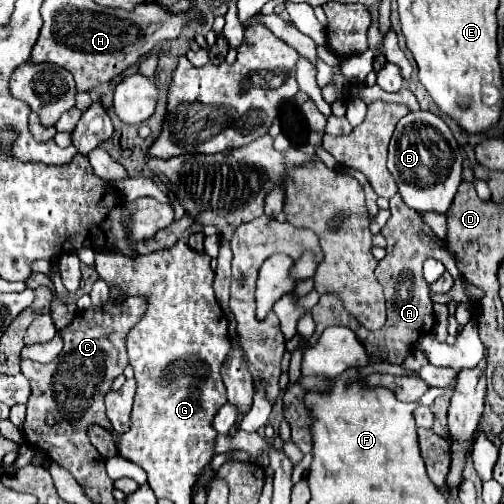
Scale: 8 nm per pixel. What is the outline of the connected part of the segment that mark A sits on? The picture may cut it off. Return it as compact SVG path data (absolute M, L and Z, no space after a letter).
M401 197L391 199L391 219L389 223L381 229L381 235L387 241L385 259L379 261L375 269L377 281L383 285L385 299L387 299L387 323L379 331L367 331L347 309L343 309L343 303L337 295L321 295L319 303L311 309L313 321L315 321L315 333L307 345L315 345L319 335L333 325L345 325L353 329L363 347L367 349L371 363L375 361L389 361L389 363L401 363L405 355L413 349L413 345L423 337L423 333L431 333L435 327L435 315L433 315L433 301L429 299L429 283L423 277L423 261L429 257L439 257L435 251L439 251L443 241L433 235L433 231L421 221L421 217L409 209Z

